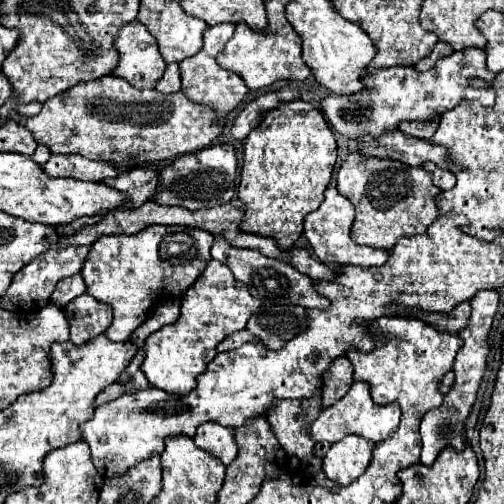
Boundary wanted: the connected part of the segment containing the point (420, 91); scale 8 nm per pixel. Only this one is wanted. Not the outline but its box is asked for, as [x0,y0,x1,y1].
[321,48,495,138]

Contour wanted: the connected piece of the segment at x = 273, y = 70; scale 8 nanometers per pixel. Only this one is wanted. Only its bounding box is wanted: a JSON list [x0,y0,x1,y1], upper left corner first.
[217,22,311,90]

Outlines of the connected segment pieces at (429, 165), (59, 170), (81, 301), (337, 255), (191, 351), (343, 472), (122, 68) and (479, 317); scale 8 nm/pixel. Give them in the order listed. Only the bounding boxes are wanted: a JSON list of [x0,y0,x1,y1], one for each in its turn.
[[423,162,455,190],[43,154,121,182],[63,294,113,346],[305,184,389,268],[141,260,259,394],[323,436,373,486],[113,20,165,88],[421,290,499,464]]

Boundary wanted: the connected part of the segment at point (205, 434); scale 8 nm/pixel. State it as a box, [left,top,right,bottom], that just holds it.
[193,422,237,466]

